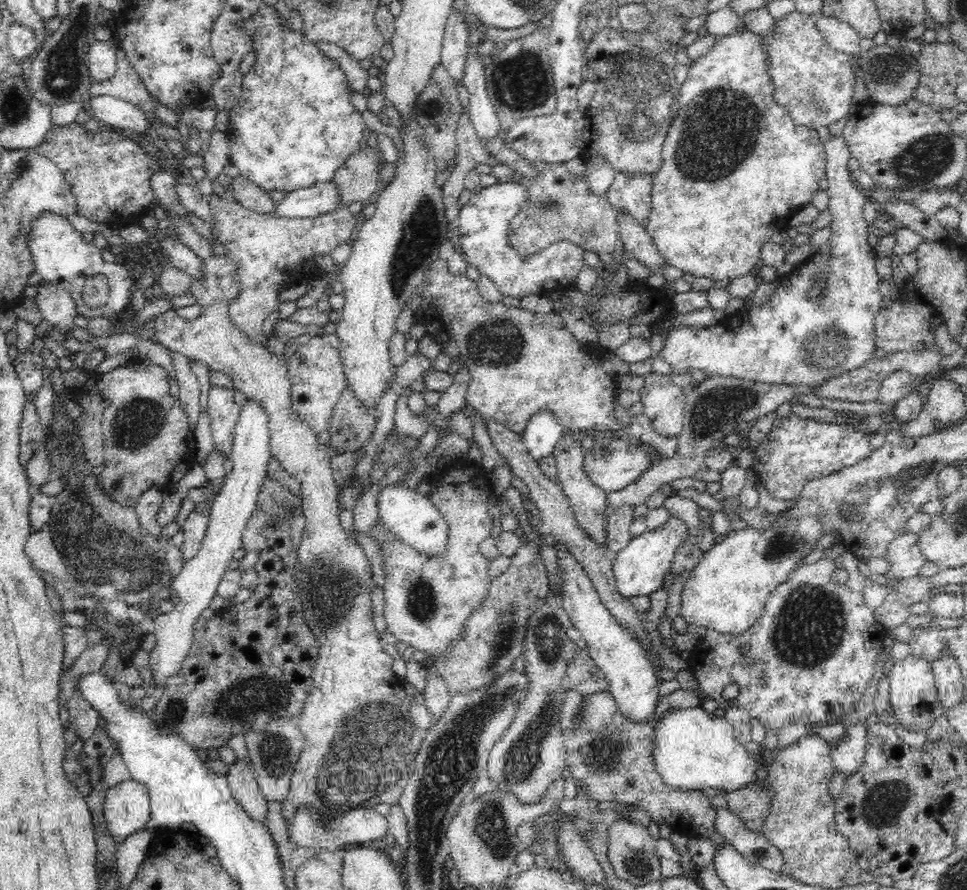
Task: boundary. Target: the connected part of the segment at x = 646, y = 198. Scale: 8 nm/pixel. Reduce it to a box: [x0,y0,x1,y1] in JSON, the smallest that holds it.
[607,174,652,227]

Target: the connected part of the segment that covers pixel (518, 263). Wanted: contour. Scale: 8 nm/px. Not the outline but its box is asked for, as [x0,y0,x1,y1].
[457,182,585,299]

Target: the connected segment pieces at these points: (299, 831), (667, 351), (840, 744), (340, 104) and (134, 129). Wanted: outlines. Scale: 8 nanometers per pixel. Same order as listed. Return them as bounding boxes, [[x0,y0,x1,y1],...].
[[287,808,388,853],[660,136,884,386],[831,723,868,778],[226,3,370,192],[86,95,150,135]]

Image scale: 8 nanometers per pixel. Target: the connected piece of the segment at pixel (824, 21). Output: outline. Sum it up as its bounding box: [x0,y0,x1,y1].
[814,15,862,56]

